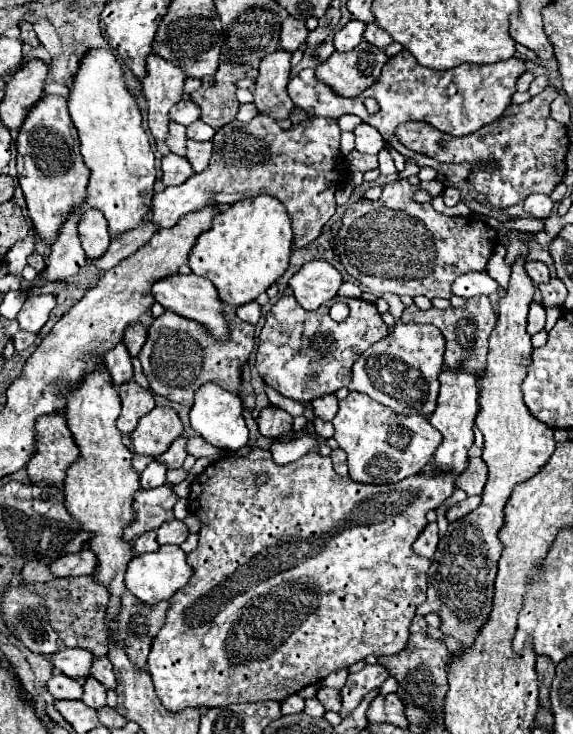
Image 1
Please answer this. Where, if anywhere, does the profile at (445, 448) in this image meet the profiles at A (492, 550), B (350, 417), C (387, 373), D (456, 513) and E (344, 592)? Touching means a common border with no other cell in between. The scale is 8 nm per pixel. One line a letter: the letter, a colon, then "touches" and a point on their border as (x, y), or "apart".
A: touches (477, 401)
B: touches (439, 433)
C: touches (438, 392)
D: apart
E: touches (445, 472)

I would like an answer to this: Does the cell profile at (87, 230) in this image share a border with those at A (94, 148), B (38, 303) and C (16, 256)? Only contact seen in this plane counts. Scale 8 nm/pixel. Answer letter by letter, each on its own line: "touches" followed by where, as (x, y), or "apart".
A: touches (105, 219)
B: apart
C: apart

